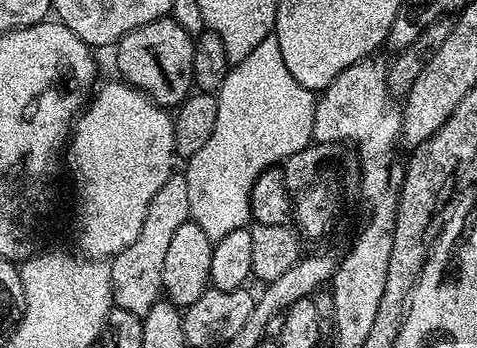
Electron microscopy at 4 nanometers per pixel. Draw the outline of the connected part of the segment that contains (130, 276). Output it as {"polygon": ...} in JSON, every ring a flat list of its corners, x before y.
{"polygon":[[185,174,170,175,164,187,153,197,148,213,141,225,140,236,126,250,113,256,110,263,113,299,115,306,145,316,152,305,159,302,162,295,162,279,165,262,165,251,180,225,189,222,190,206,188,205,188,183]]}

